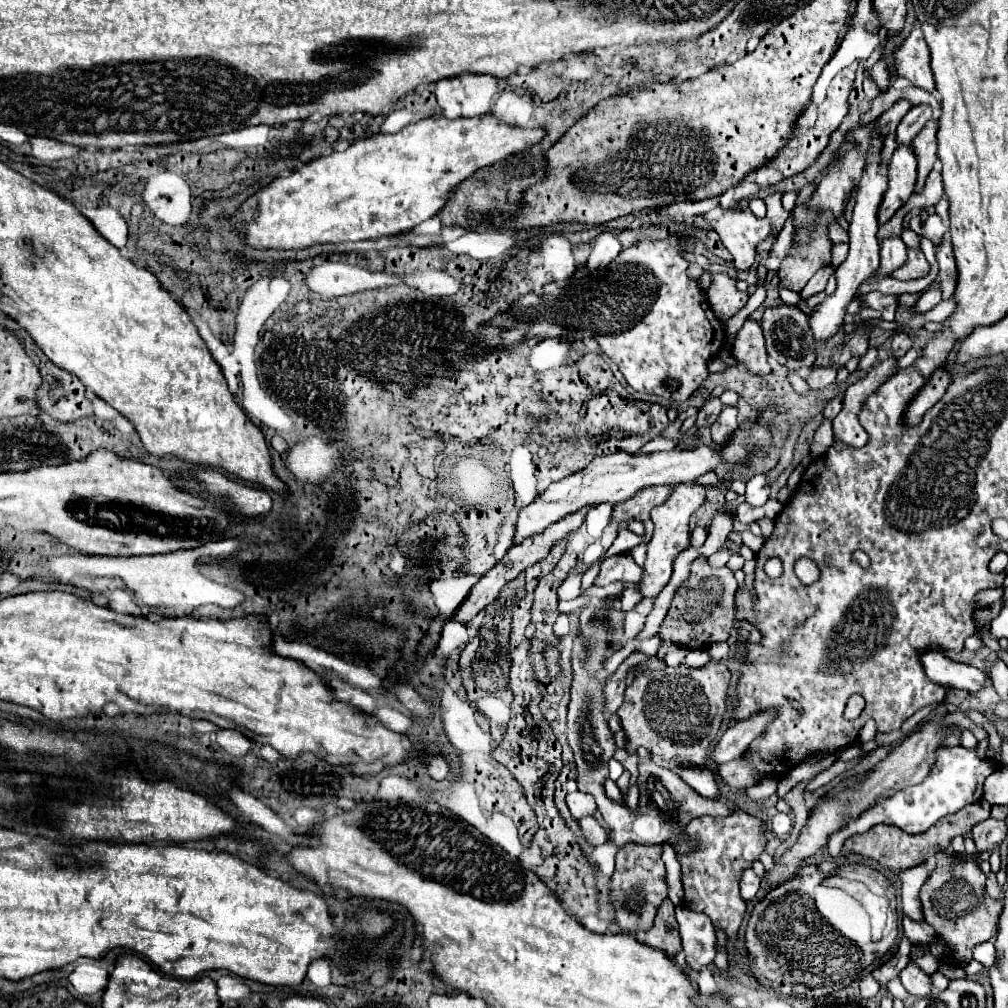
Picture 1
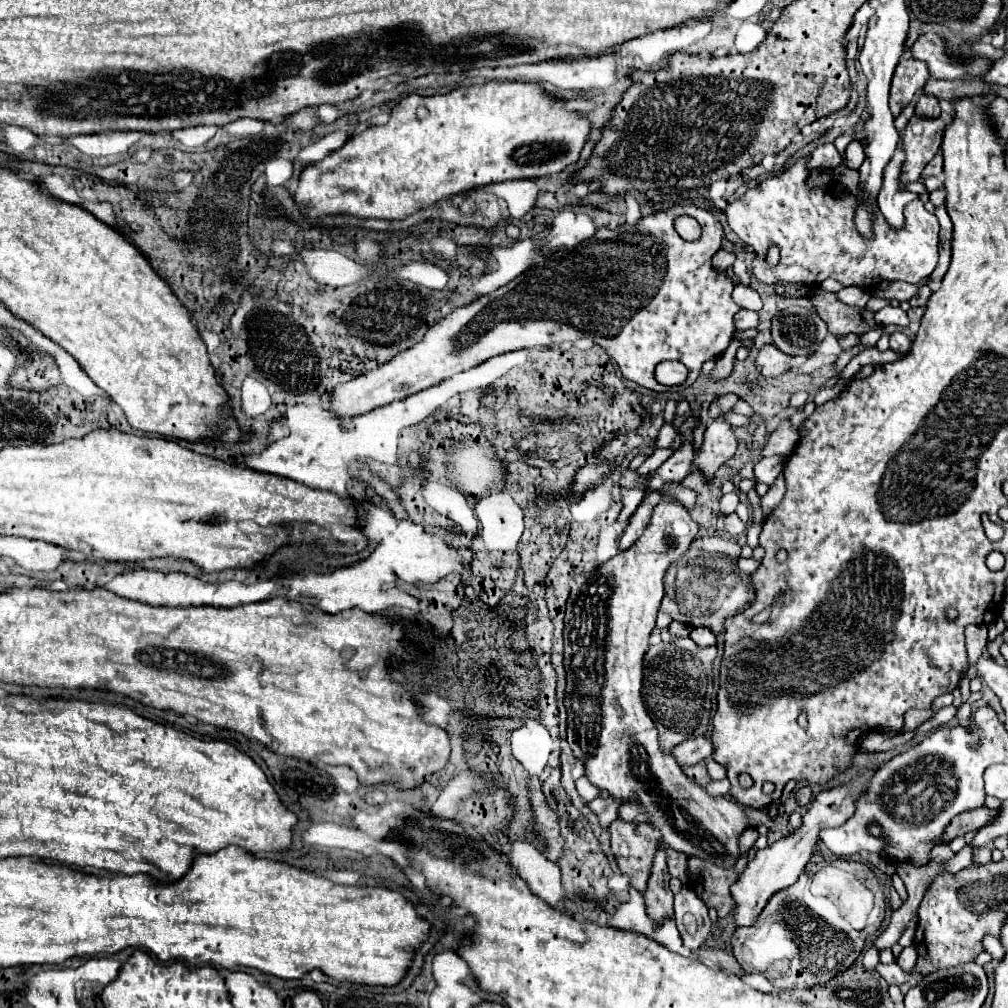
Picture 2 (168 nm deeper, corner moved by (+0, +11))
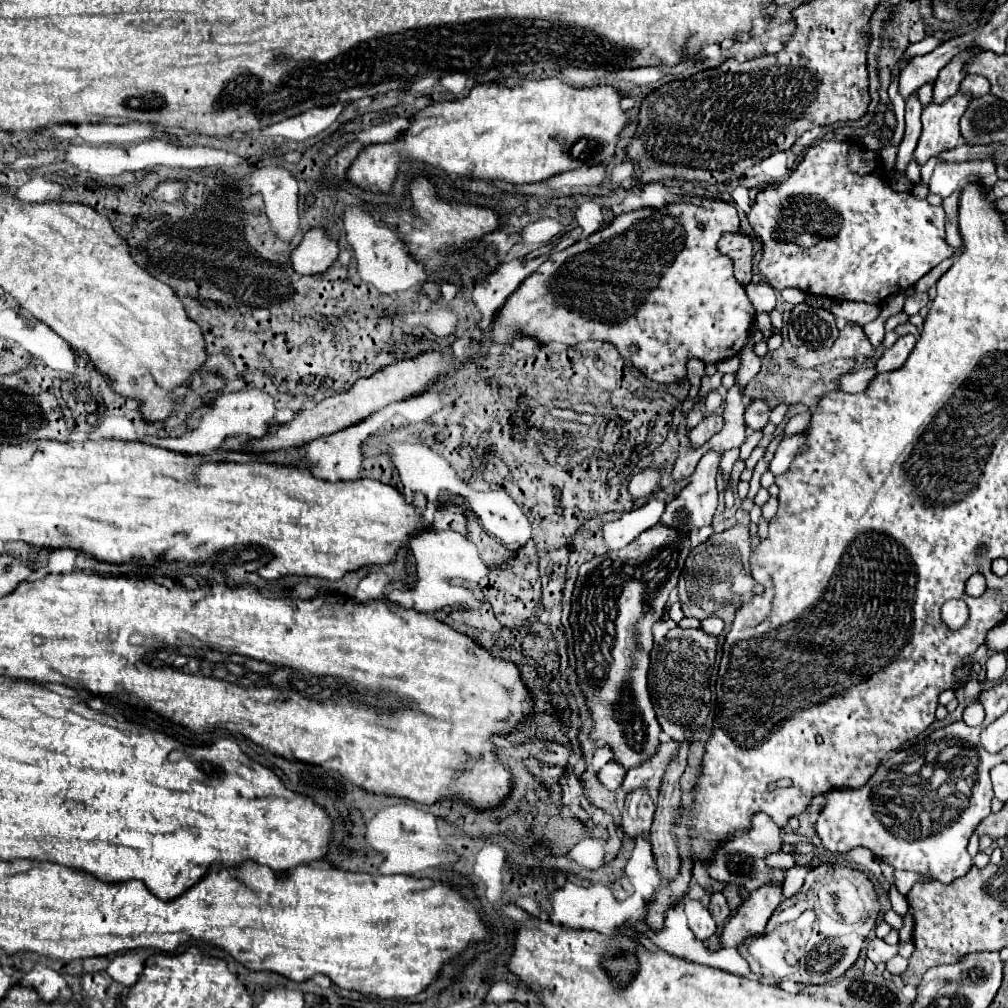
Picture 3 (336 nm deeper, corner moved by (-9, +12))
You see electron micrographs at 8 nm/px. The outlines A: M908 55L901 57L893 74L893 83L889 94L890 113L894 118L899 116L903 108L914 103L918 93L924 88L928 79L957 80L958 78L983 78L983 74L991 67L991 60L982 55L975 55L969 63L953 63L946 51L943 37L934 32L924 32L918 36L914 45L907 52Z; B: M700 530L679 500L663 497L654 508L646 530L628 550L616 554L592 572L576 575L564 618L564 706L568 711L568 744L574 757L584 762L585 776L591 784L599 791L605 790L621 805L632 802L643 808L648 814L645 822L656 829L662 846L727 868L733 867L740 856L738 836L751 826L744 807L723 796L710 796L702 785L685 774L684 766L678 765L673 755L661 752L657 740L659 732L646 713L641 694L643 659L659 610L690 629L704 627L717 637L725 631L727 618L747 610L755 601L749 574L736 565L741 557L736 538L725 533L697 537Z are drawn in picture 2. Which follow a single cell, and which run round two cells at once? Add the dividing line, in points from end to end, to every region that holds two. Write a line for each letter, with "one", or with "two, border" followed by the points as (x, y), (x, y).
A: two, border (907, 55), (922, 61), (926, 65), (931, 78)
B: two, border (697, 538), (665, 570), (662, 579), (664, 590), (659, 609)

